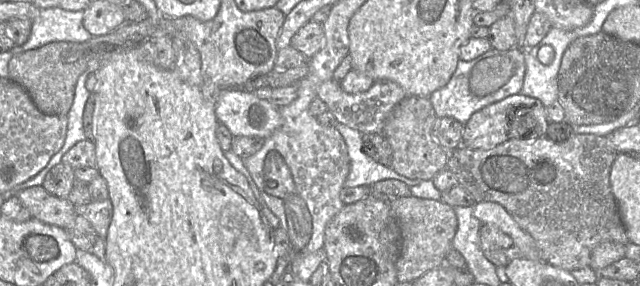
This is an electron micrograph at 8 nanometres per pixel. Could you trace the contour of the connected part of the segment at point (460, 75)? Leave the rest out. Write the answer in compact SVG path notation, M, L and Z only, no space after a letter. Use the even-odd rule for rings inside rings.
M514 47L501 51L491 48L471 61L460 59L447 85L434 91L429 96L429 100L437 117L452 117L465 125L475 112L511 95L521 93L525 71L524 49Z

